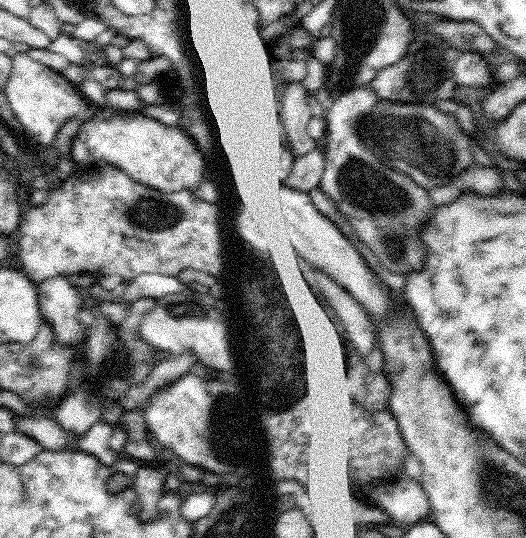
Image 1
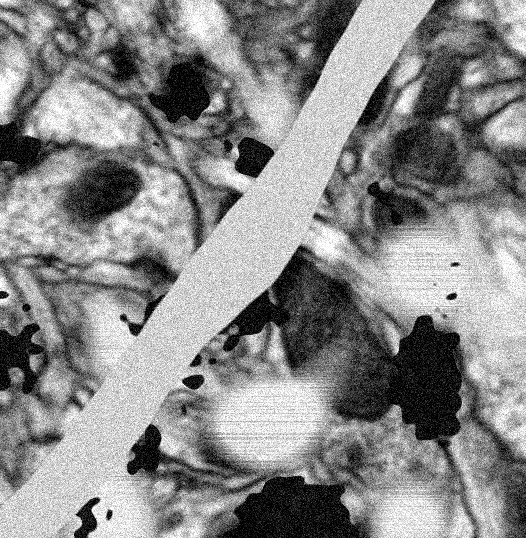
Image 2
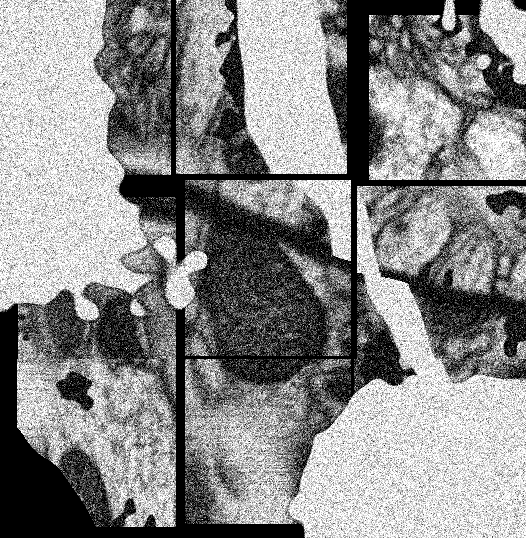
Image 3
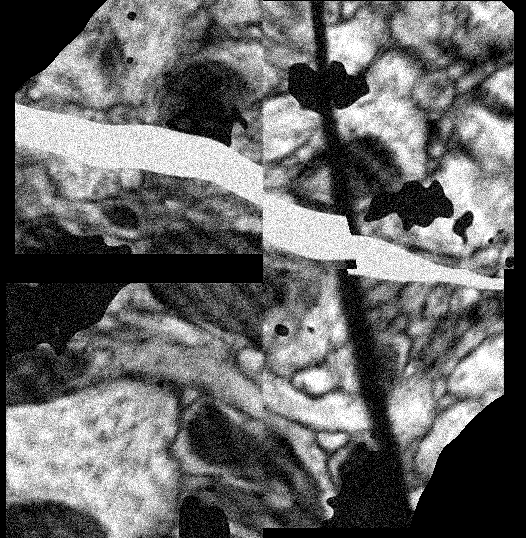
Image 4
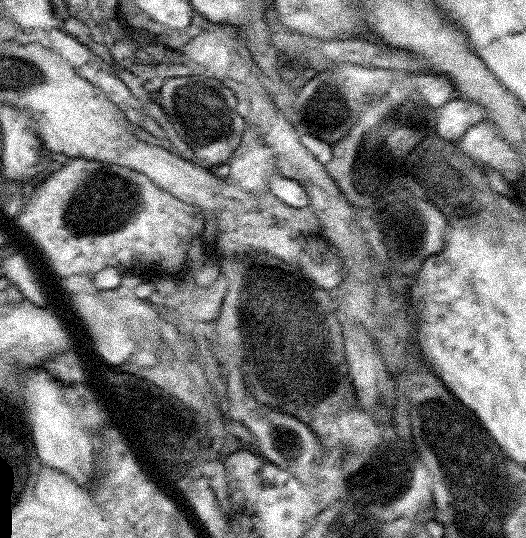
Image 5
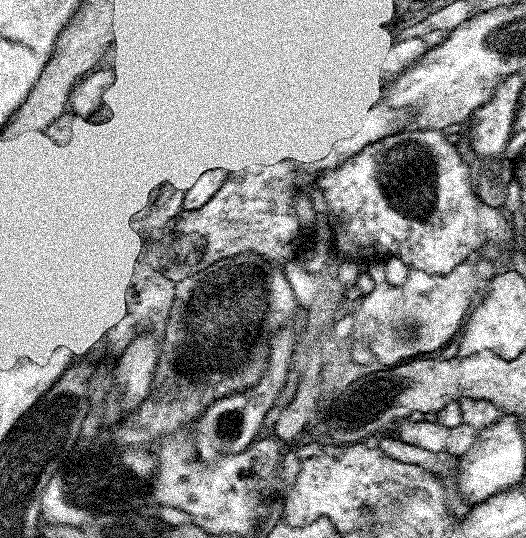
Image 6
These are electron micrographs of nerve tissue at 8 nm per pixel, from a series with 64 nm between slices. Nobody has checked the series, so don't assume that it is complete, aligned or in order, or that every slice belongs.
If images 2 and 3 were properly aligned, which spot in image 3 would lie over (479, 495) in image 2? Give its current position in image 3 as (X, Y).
(222, 509)

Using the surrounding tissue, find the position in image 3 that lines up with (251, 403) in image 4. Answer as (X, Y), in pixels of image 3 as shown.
(156, 325)

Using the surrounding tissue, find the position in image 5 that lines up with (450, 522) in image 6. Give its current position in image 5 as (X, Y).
(109, 509)

